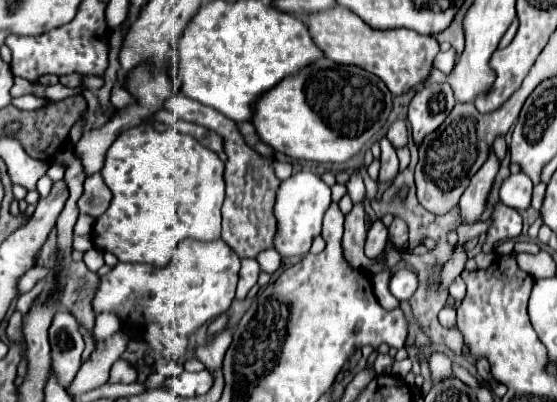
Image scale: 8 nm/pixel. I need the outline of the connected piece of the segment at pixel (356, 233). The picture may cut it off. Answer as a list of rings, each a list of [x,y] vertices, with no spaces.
[[[364,202],[354,204],[352,212],[346,216],[344,224],[344,238],[342,238],[342,250],[344,258],[352,268],[364,268],[379,262],[385,262],[384,252],[378,260],[370,260],[364,256],[364,242],[366,242],[366,224],[364,224]]]

